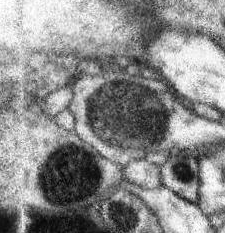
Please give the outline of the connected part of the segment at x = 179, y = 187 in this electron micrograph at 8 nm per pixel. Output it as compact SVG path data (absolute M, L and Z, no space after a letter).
M186 153L184 156L170 156L161 164L161 184L167 186L186 200L196 203L199 197L199 155Z

